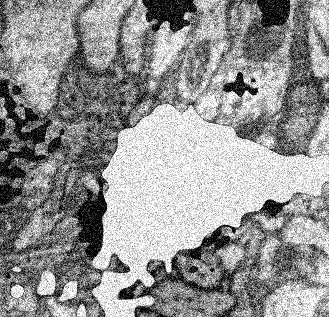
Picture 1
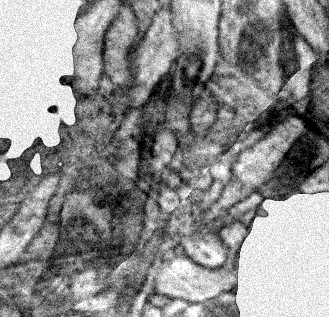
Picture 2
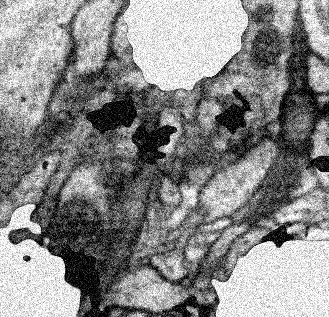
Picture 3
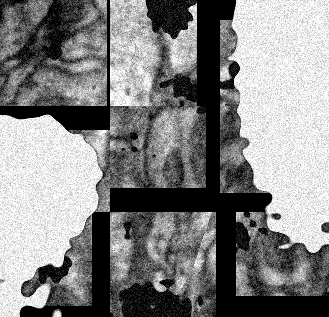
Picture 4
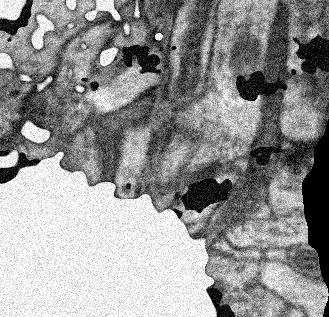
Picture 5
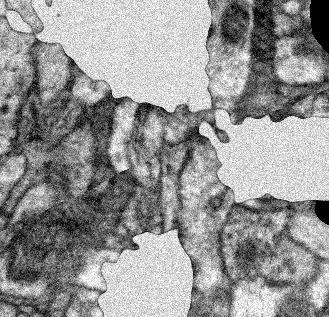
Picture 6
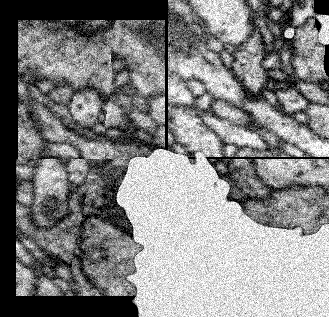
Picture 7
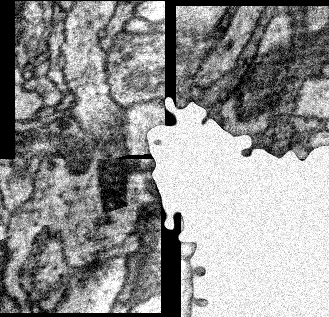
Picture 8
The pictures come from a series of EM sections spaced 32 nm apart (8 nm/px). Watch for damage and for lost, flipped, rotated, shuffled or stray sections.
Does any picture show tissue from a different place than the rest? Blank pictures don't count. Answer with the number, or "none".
7

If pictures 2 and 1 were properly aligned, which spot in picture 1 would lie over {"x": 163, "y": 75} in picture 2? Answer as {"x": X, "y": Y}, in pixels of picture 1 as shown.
{"x": 171, "y": 65}

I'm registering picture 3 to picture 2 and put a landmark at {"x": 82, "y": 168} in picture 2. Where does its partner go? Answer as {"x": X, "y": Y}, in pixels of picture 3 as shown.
{"x": 83, "y": 146}

